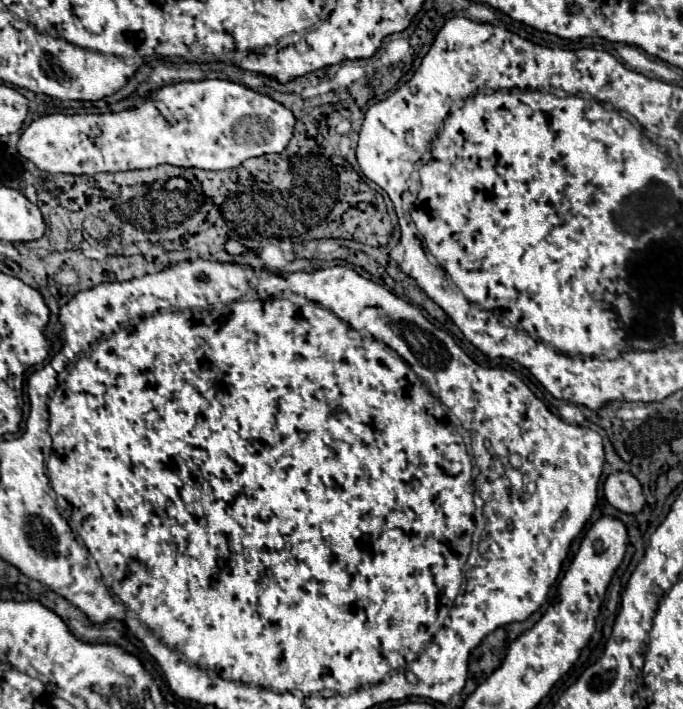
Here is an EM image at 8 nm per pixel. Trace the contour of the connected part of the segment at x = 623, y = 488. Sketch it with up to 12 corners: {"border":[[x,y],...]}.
{"border":[[612,473],[604,495],[622,513],[638,513],[644,495],[632,473]]}

